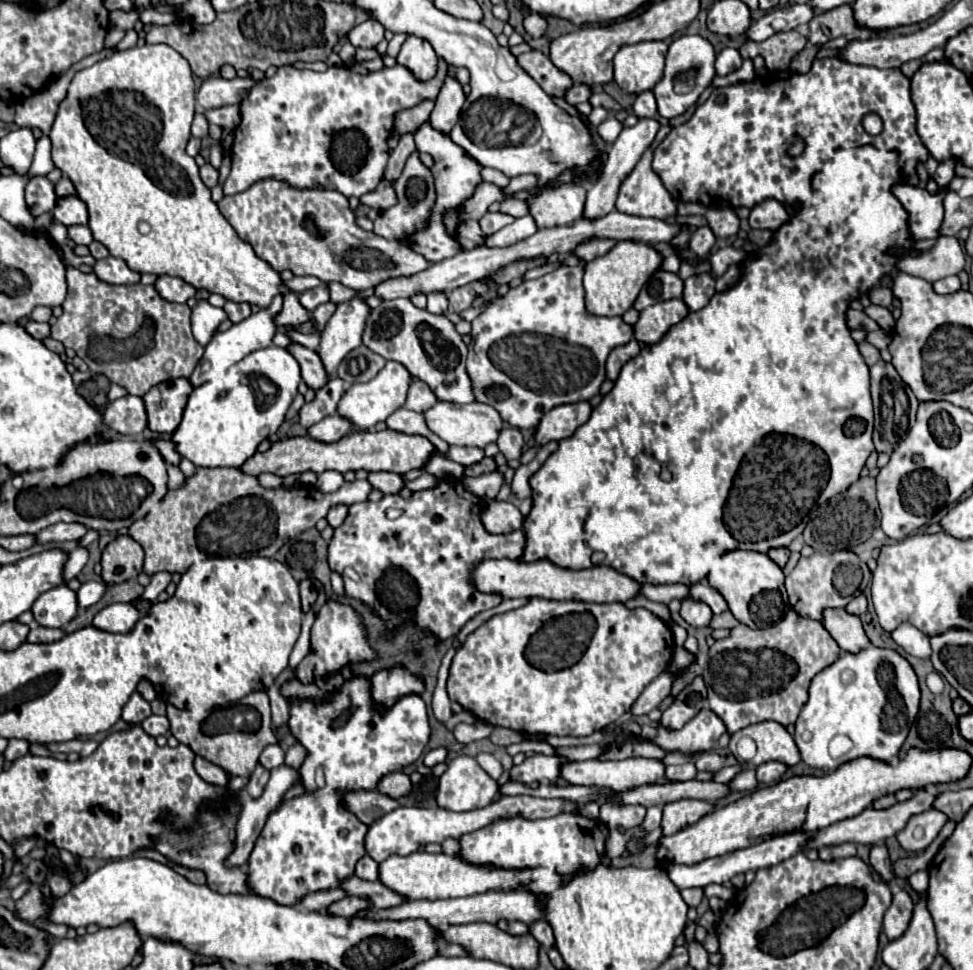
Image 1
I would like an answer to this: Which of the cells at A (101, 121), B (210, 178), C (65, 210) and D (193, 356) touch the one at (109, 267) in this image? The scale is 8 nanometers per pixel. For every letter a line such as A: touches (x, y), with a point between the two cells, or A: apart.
A: touches (125, 263)
B: apart
C: apart
D: touches (110, 283)

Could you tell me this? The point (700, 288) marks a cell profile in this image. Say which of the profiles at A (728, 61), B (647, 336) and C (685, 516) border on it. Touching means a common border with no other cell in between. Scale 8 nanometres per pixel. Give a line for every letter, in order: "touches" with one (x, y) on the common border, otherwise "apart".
A: apart
B: touches (685, 303)
C: touches (704, 305)

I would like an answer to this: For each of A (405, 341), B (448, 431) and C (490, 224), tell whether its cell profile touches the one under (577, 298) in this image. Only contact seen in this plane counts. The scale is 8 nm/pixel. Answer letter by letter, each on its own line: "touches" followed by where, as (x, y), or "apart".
A: touches (469, 374)
B: touches (491, 407)
C: apart

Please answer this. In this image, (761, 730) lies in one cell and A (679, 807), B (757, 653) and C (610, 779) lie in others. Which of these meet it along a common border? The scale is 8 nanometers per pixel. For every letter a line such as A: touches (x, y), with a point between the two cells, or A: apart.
A: apart
B: touches (760, 721)
C: apart

